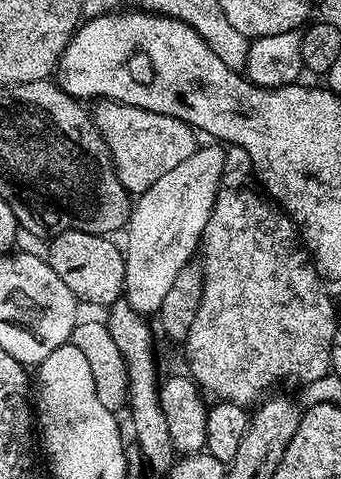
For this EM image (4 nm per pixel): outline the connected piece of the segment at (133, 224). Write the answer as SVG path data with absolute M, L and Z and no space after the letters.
M207 142L207 145L196 147L195 152L181 166L173 166L169 174L161 174L149 190L138 193L131 209L131 219L127 221L125 237L125 296L140 314L158 313L161 302L165 302L165 294L169 294L173 281L186 264L192 263L191 256L200 251L201 237L205 226L215 208L215 197L221 191L223 171L225 170L225 151L218 143Z

